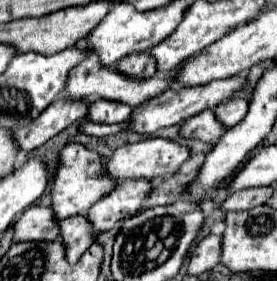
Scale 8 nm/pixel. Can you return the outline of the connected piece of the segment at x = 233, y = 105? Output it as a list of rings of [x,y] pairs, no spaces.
[[[231,98],[221,102],[219,106],[215,106],[215,118],[225,126],[225,128],[233,128],[235,124],[239,124],[245,114],[247,114],[247,100],[243,98]]]

